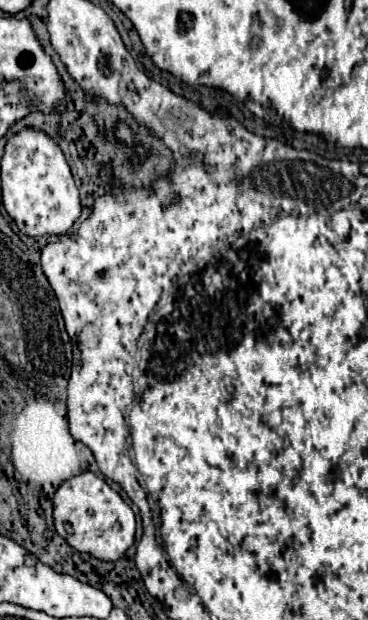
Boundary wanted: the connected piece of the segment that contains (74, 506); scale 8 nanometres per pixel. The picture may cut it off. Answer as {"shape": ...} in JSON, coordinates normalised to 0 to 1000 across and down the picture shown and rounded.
{"shape":[[[228,760],[168,776],[141,802],[141,818],[152,860],[217,892],[239,892],[272,905],[321,905],[364,876],[364,824],[250,760]]]}

